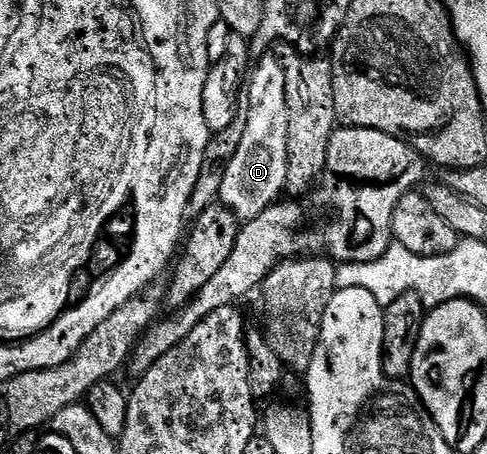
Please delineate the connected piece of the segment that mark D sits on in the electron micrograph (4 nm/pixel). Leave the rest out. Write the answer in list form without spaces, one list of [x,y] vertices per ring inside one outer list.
[[[266,54],[260,57],[256,64],[257,69],[254,70],[253,77],[250,80],[248,77],[247,80],[247,93],[250,98],[247,128],[235,156],[226,167],[219,197],[220,203],[226,204],[241,222],[263,214],[263,210],[278,203],[279,197],[285,192],[287,182],[287,78],[283,74],[283,66],[276,55]]]

